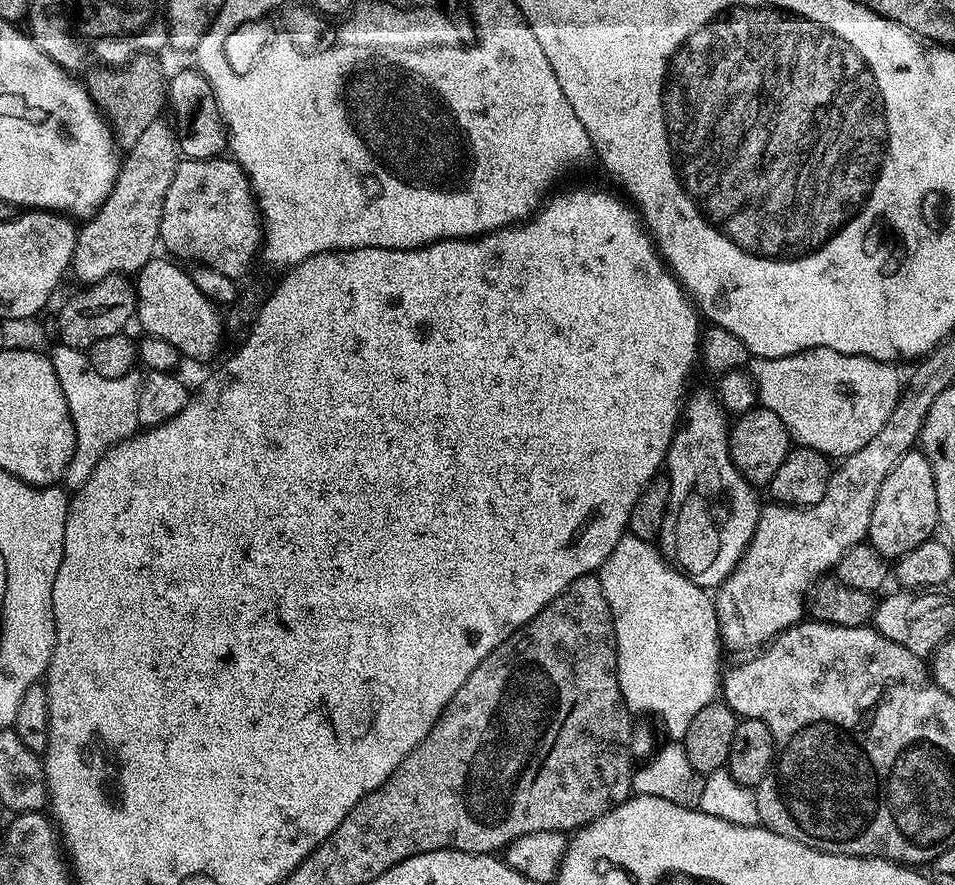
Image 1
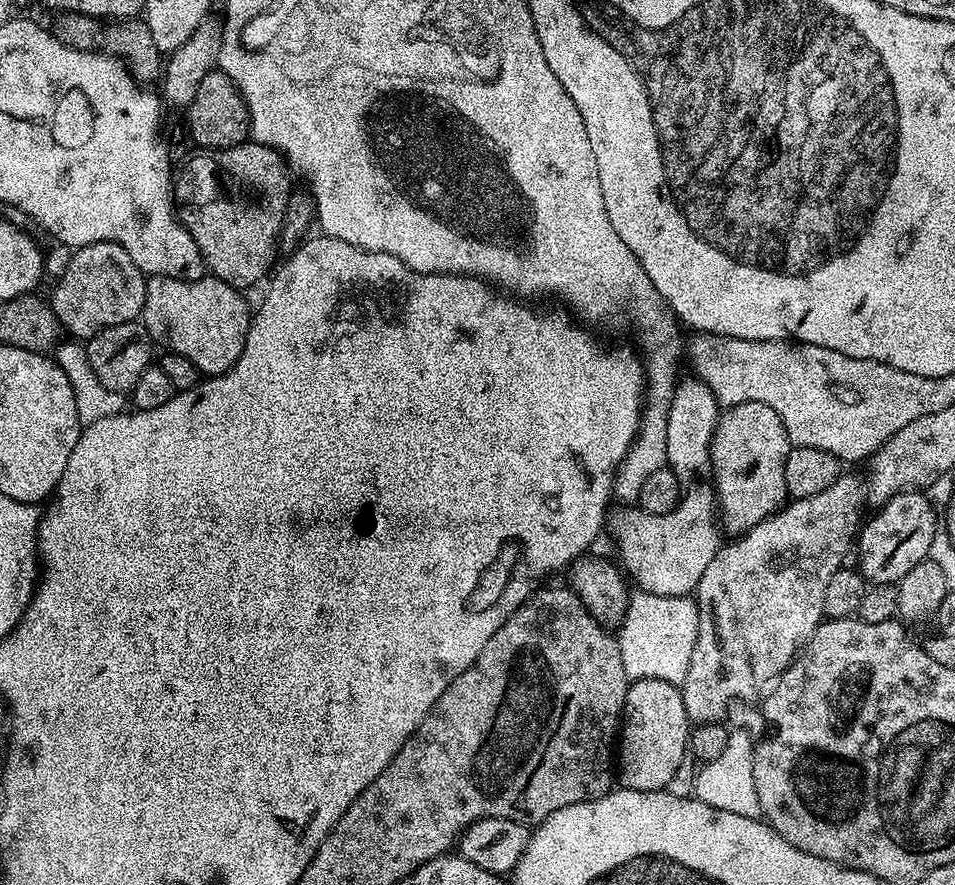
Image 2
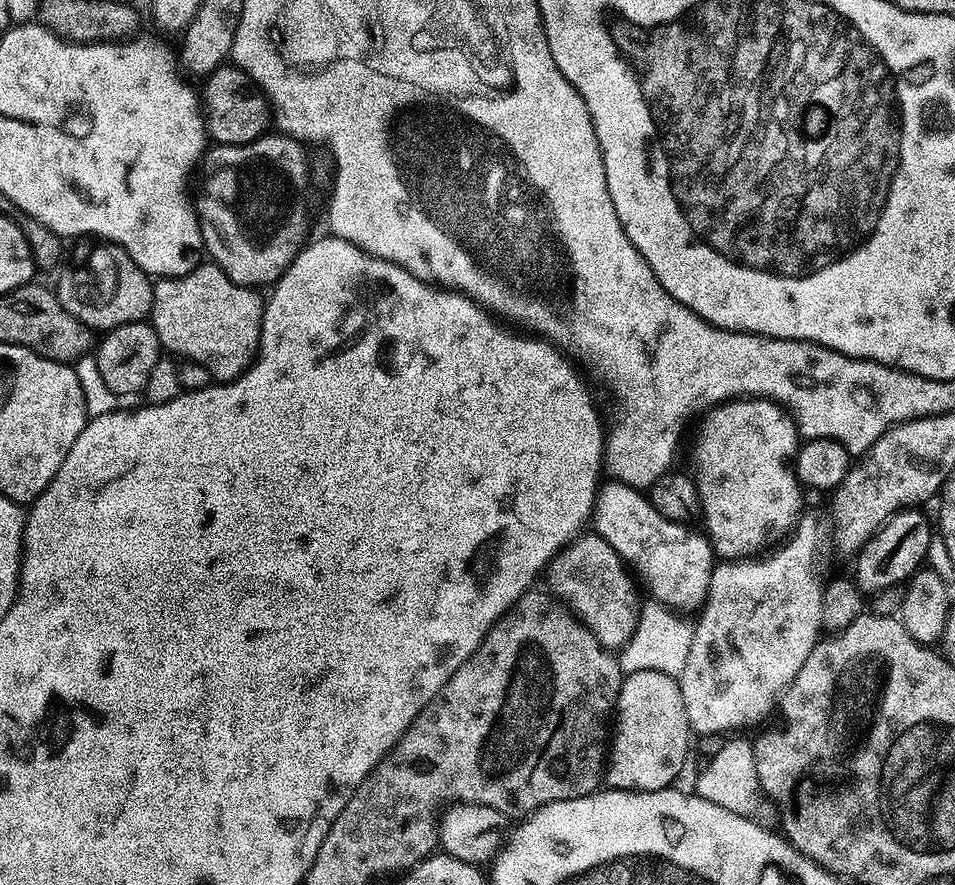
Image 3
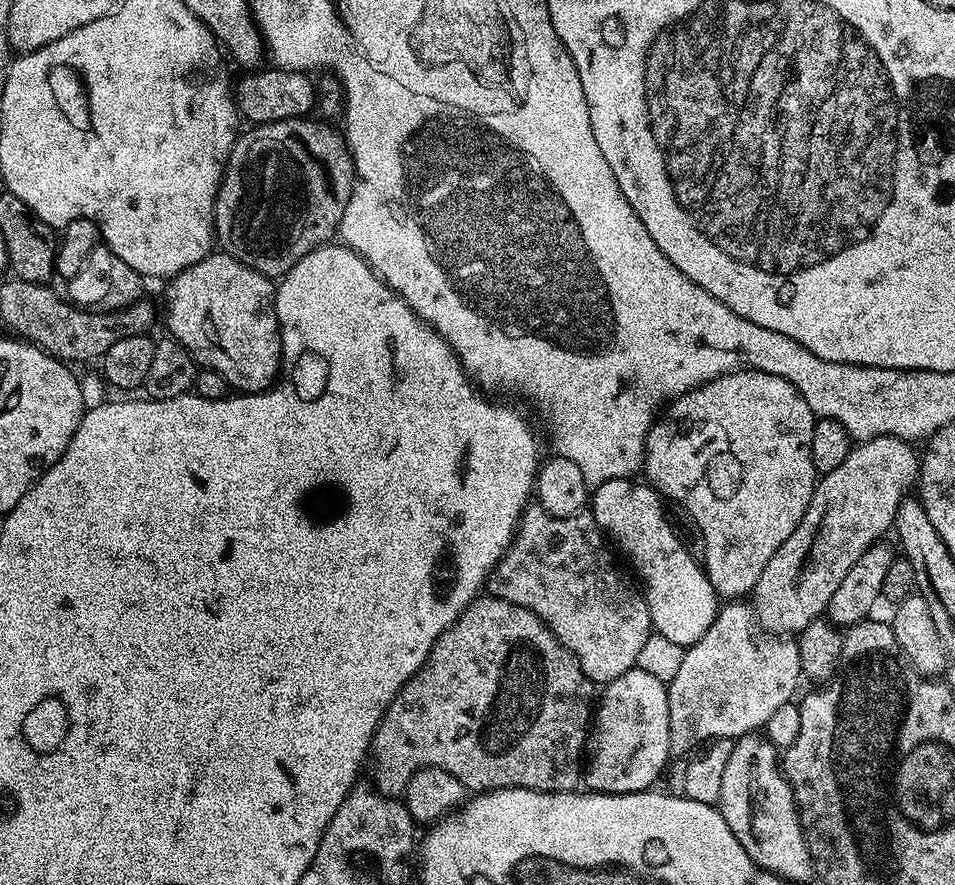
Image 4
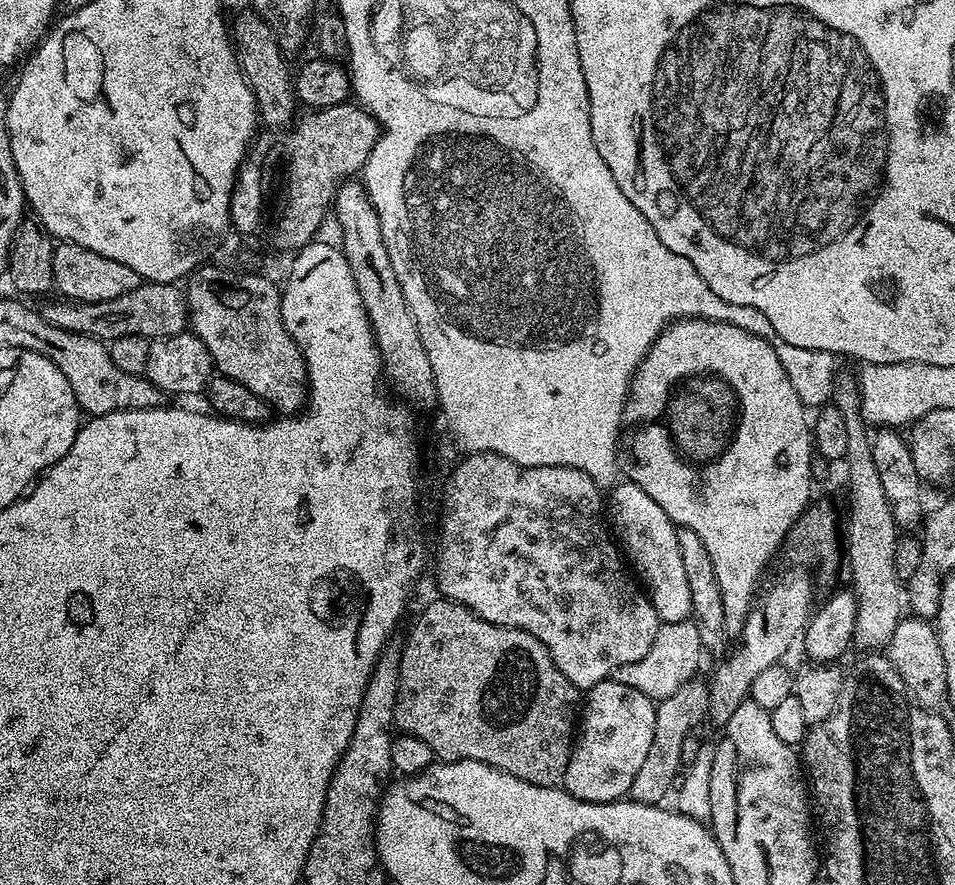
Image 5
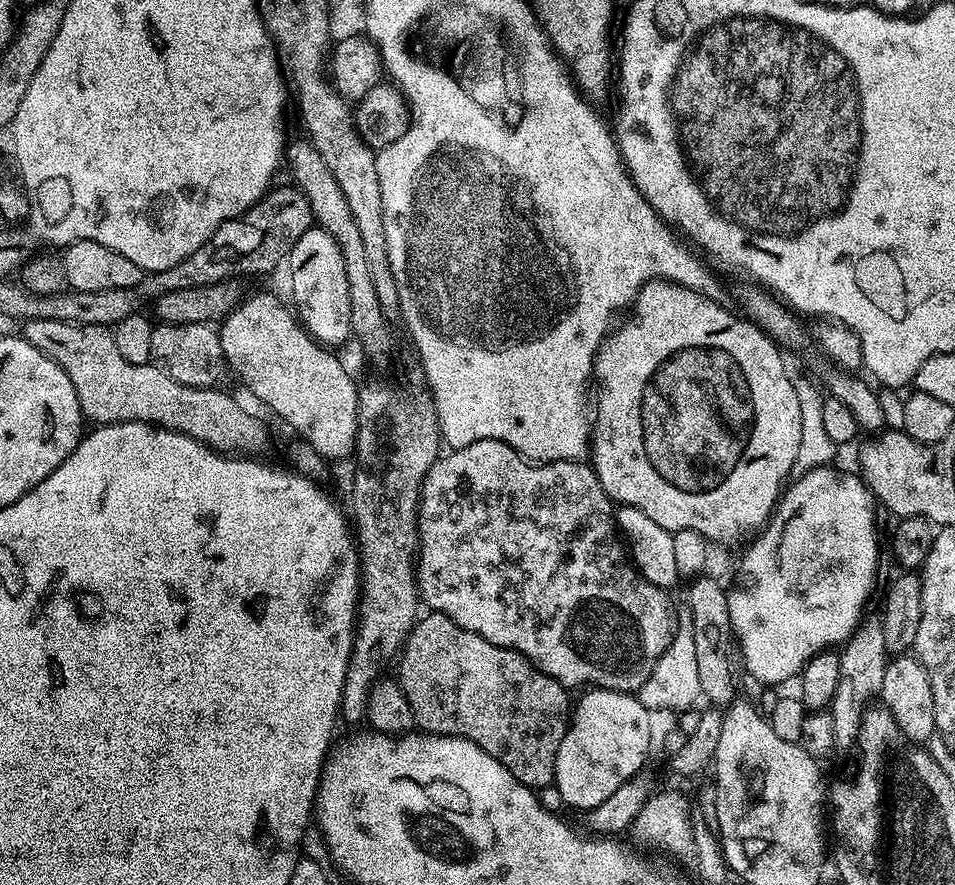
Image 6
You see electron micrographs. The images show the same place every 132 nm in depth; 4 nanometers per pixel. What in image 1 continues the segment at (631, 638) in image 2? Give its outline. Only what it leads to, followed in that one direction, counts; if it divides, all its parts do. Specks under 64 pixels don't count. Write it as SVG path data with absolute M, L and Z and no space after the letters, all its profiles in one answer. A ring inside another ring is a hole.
M626 534L618 546L610 550L598 569L598 575L602 582L602 594L606 594L606 602L612 611L612 625L616 631L618 686L622 690L622 698L628 704L629 713L654 712L664 719L664 728L670 734L668 736L673 741L683 741L686 726L690 726L690 718L694 718L702 706L717 699L722 684L722 637L715 599L707 587L666 562L655 543L631 534Z

